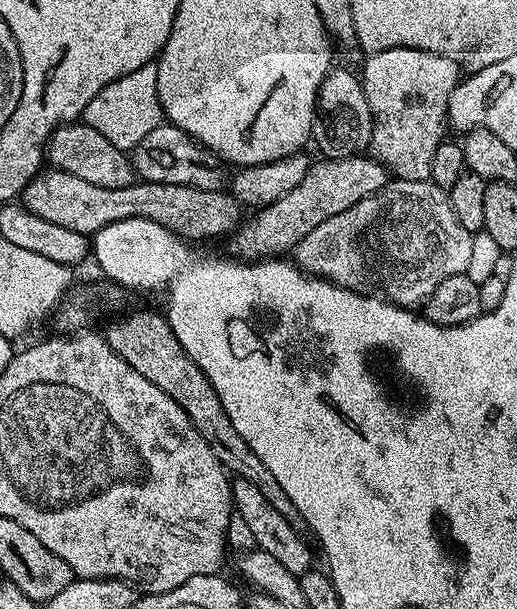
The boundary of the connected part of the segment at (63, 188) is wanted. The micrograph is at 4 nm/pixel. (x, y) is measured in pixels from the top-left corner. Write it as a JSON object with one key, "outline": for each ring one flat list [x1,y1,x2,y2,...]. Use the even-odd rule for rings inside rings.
{"outline":[[53,169,39,171,38,176,27,185,24,192,24,206,32,213,36,213,36,217,52,221,52,225,64,225,64,229,76,229,76,233,87,237,94,236,100,229,116,221,147,219,156,221,158,225,164,225,164,229,176,233,181,239,198,241,194,239,233,236,244,222,242,204,237,203,226,189,213,191,196,189,196,185,160,185,145,181,124,185,124,189,104,189,72,173]]}

